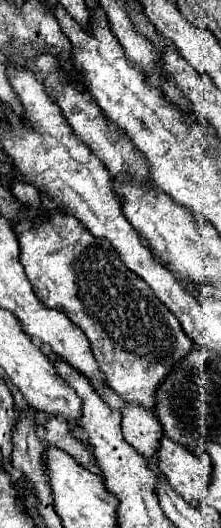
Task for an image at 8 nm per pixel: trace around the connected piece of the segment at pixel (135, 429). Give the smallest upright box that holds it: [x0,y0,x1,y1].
[122,404,162,472]

